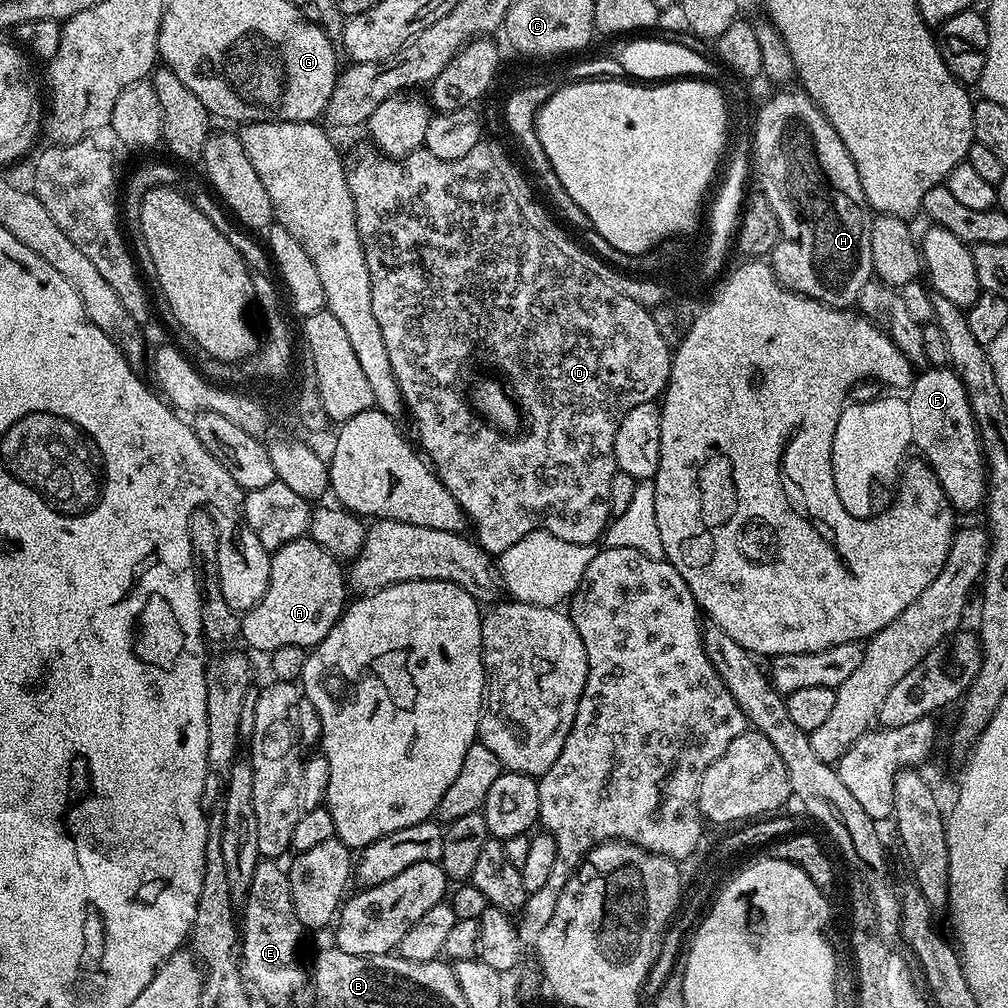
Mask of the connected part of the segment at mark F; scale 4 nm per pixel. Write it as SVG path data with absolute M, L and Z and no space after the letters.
M929 367L913 379L906 399L910 408L915 451L936 471L946 498L957 513L972 512L985 503L988 495L988 466L980 450L970 398L951 367Z

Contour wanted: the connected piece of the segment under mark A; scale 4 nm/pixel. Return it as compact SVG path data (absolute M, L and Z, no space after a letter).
M310 538L286 542L271 553L269 585L253 608L243 613L240 636L256 652L270 654L278 646L302 646L311 649L340 621L346 599L346 572L337 560Z

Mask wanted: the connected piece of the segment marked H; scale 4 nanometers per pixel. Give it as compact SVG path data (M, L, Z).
M784 86L765 102L754 120L752 137L754 180L760 184L767 202L773 207L780 223L780 238L770 253L772 273L777 282L792 292L813 296L831 308L848 310L862 294L862 286L873 279L870 262L869 209L864 202L864 191L854 158L842 146L838 130L830 126L826 114L799 86Z

